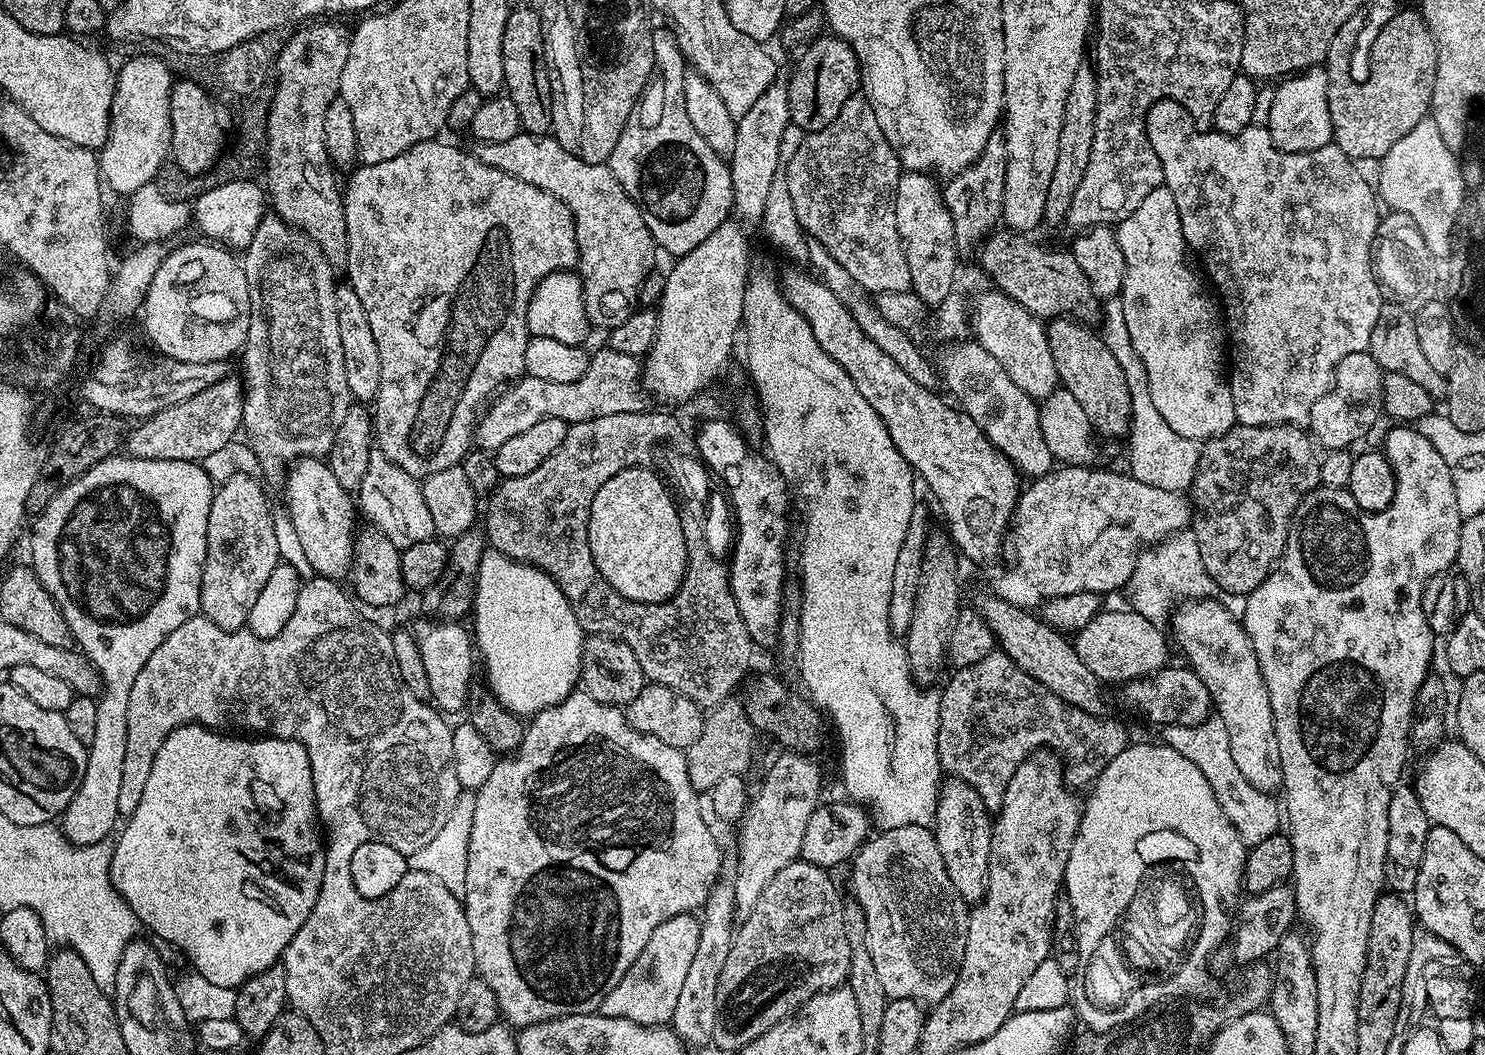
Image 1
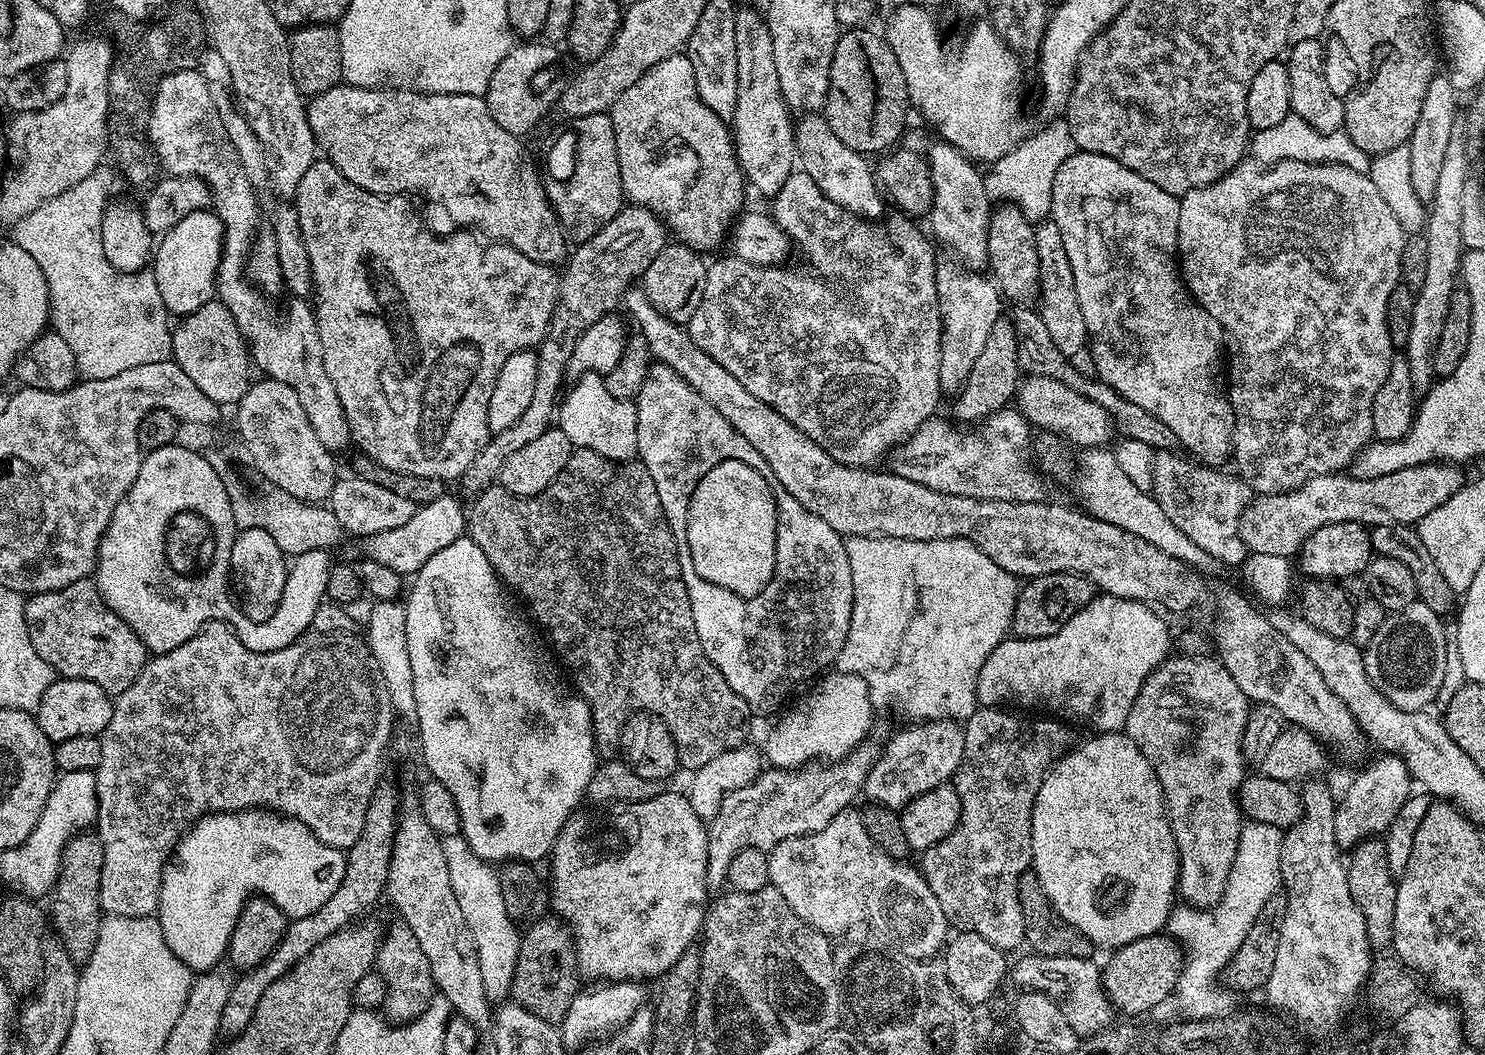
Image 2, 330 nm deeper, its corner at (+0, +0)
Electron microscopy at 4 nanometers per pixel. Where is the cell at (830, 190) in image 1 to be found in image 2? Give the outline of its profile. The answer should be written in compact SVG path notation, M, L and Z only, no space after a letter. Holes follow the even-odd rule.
M801 168L795 169L790 174L790 178L786 178L786 186L782 186L782 190L774 197L771 204L773 206L770 207L770 214L773 220L783 229L799 251L802 249L806 252L806 258L811 266L822 275L830 276L834 280L844 280L855 288L854 294L863 306L861 306L862 319L857 324L850 324L850 320L834 318L834 312L845 312L849 305L844 300L840 300L838 293L832 292L830 285L823 284L816 276L807 276L804 272L795 272L794 269L788 268L789 266L751 264L735 254L727 254L728 256L722 257L721 260L711 261L707 265L705 274L706 299L698 302L698 306L686 327L689 334L694 338L694 342L698 342L698 346L702 346L702 350L706 350L706 354L710 354L710 358L714 358L714 362L718 362L718 366L726 366L726 370L730 370L730 374L734 374L734 378L738 378L738 382L742 382L742 386L746 386L746 390L750 394L754 394L754 398L762 398L762 402L766 402L778 414L782 414L782 418L786 418L786 422L790 422L798 430L802 430L802 434L806 434L814 442L818 442L818 446L822 446L822 450L826 450L826 454L830 454L840 464L848 464L851 468L871 469L873 466L879 465L876 463L879 460L881 463L896 445L907 440L915 429L933 419L937 415L936 403L942 399L940 379L938 378L941 369L941 330L943 328L943 320L936 303L936 261L938 253L932 249L933 241L927 235L924 237L920 233L920 228L916 225L919 223L913 222L907 215L895 214L896 216L890 217L881 226L880 232L875 232L874 229L870 228L872 226L865 223L861 217L854 216L844 208L838 207L834 202L830 202L830 198L826 198L826 194L818 188L814 178L810 174L806 174L804 169ZM862 374L866 378L872 376L872 378L878 378L878 380L872 380L872 382L854 380L856 376L862 376Z

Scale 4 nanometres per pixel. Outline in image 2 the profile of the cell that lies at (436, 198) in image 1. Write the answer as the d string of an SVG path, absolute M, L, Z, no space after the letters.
M327 158L316 159L310 170L302 174L302 182L296 188L294 197L296 217L310 258L312 287L314 297L316 296L316 325L318 338L322 338L322 362L326 362L326 374L330 374L330 382L334 382L334 390L338 390L338 399L342 402L342 410L352 431L351 443L357 444L374 463L381 464L392 472L401 472L404 476L421 476L424 480L456 482L490 439L490 394L494 394L498 370L502 370L510 354L535 349L548 333L556 295L560 293L560 281L553 265L534 262L526 258L526 254L506 243L485 242L479 235L468 230L454 232L451 236L437 236L436 233L428 231L421 221L419 224L404 213L404 202L400 198L379 196L370 190L362 190L362 186L354 186L354 182L343 176Z

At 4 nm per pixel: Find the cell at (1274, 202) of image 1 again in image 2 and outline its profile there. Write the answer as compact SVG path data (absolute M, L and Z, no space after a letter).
M1245 158L1235 168L1226 172L1222 178L1218 178L1201 188L1195 188L1184 193L1183 196L1179 197L1179 202L1180 213L1178 214L1178 242L1176 243L1176 250L1178 253L1178 267L1183 275L1184 283L1188 285L1188 291L1195 296L1197 302L1223 326L1227 339L1231 343L1232 340L1236 343L1232 348L1232 353L1230 353L1230 348L1226 356L1226 391L1228 400L1232 403L1232 409L1236 415L1236 425L1232 435L1232 456L1234 461L1236 460L1235 471L1241 479L1245 480L1252 487L1253 493L1269 496L1275 492L1290 492L1315 476L1331 476L1347 469L1352 461L1356 459L1356 455L1364 451L1373 439L1372 427L1374 426L1374 418L1372 417L1372 411L1374 410L1374 394L1378 394L1382 382L1386 382L1386 374L1390 374L1394 349L1392 347L1392 339L1388 333L1388 327L1386 326L1386 318L1388 317L1390 294L1394 294L1396 287L1402 283L1400 267L1402 266L1402 250L1404 249L1404 241L1406 239L1404 227L1398 222L1398 218L1394 218L1394 214L1391 212L1390 206L1386 206L1386 201L1383 200L1382 194L1378 194L1378 186L1374 186L1371 175L1358 170L1350 170L1344 164L1311 164L1310 162L1298 162L1297 160L1283 160L1277 164L1265 166L1255 158Z

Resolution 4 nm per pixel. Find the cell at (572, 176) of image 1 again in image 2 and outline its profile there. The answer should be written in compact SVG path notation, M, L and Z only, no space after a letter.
M343 82L337 83L333 88L313 95L307 101L308 121L310 130L314 134L317 145L322 149L323 155L332 161L343 176L350 178L354 186L362 186L362 190L370 190L379 196L389 198L400 198L409 192L412 196L421 196L426 203L432 207L432 217L426 220L428 231L436 233L437 236L451 236L454 232L461 230L472 230L476 228L485 237L491 238L496 242L503 242L512 248L516 248L526 258L530 258L539 264L559 265L569 255L570 247L564 241L566 229L560 223L560 217L557 216L555 208L552 207L551 201L548 200L548 194L545 185L542 183L542 176L536 173L536 168L530 161L524 160L524 148L521 137L510 134L490 118L490 110L486 106L483 96L471 96L470 94L442 94L441 92L413 92L406 88L395 86L381 86L379 88L356 88L353 84Z

